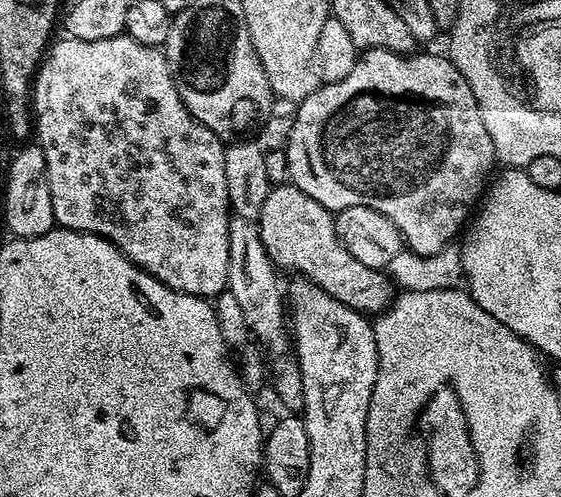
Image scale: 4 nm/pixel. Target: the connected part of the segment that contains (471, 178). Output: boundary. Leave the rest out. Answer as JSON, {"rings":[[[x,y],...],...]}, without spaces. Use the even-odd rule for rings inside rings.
{"rings":[[[369,49],[360,52],[359,62],[355,64],[353,71],[349,71],[349,75],[345,75],[345,79],[328,85],[320,84],[319,88],[313,91],[313,95],[298,102],[298,106],[297,123],[293,123],[293,131],[289,135],[286,148],[287,175],[290,184],[296,185],[301,191],[305,191],[305,195],[309,195],[309,199],[317,199],[317,203],[332,211],[345,207],[373,207],[373,211],[381,211],[381,215],[393,219],[397,231],[403,236],[404,246],[417,256],[437,256],[452,244],[451,240],[455,236],[456,238],[460,236],[461,230],[468,224],[473,210],[480,204],[488,188],[489,178],[492,176],[491,168],[497,165],[497,158],[493,139],[489,139],[489,131],[485,131],[485,123],[477,107],[477,99],[473,99],[473,91],[469,91],[469,83],[465,83],[465,75],[457,71],[450,56],[438,57],[435,53],[422,53],[422,51],[404,55],[384,49]]]}

